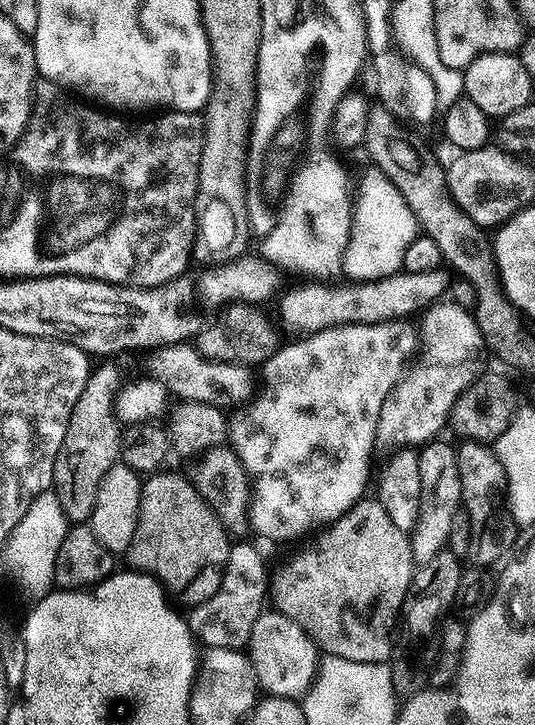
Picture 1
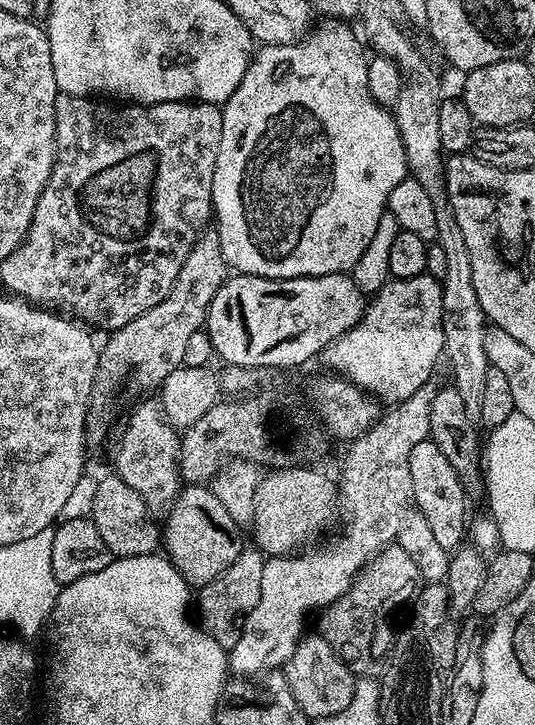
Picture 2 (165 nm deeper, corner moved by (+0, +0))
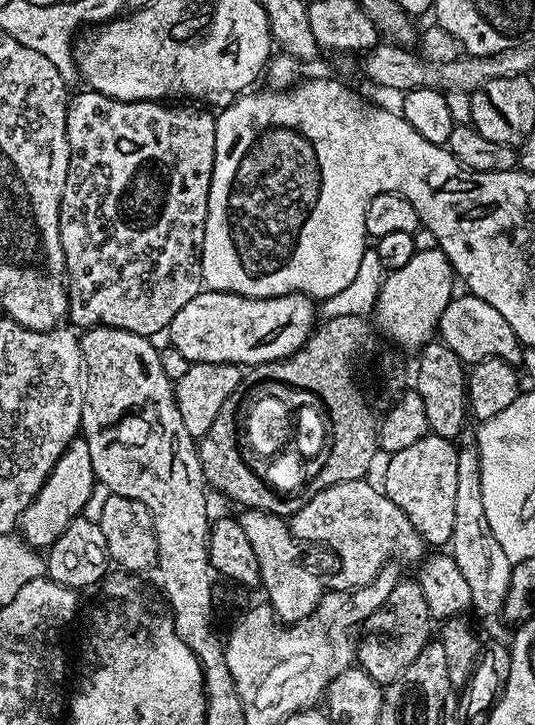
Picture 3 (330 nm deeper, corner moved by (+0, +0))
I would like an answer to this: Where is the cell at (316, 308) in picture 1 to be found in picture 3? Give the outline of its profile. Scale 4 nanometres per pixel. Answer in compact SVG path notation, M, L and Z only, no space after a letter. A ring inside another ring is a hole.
M201 290L168 324L167 343L182 354L189 364L239 364L255 366L269 364L275 360L284 360L293 356L310 339L318 324L318 304L311 296L300 292L291 292L274 298L250 298L233 292L210 292Z

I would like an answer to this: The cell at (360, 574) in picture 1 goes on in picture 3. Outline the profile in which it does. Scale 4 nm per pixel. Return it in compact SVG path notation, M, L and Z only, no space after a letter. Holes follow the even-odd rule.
M397 579L390 598L362 625L362 635L356 646L356 664L374 682L382 686L392 684L418 654L429 644L434 624L428 614L426 598L422 595L422 586L415 579Z

